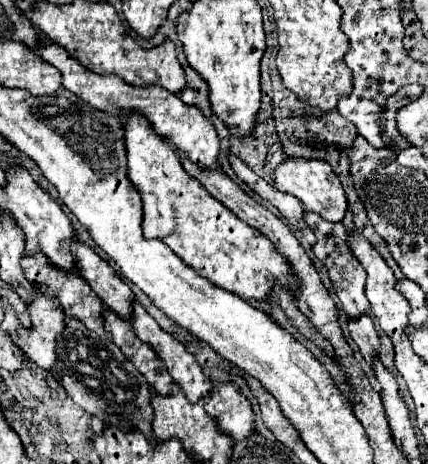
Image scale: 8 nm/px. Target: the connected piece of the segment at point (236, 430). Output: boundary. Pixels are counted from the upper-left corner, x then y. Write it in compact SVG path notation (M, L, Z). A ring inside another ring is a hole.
M214 385L206 403L206 413L218 423L218 429L232 439L248 439L254 433L254 411L240 391L228 385Z

